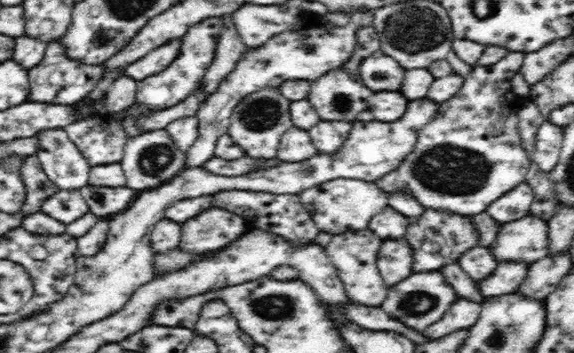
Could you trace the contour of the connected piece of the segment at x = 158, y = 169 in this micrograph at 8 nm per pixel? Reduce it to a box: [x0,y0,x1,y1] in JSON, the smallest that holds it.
[119,128,186,190]

